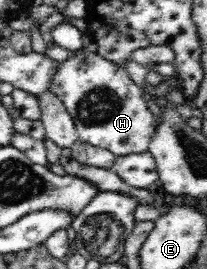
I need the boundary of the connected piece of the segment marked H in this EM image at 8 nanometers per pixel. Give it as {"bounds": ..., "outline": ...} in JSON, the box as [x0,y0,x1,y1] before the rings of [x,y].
{"bounds":[51,45,157,156],"outline":[[[89,45],[60,65],[53,79],[51,92],[59,98],[73,118],[78,140],[102,148],[116,156],[145,153],[157,129],[145,101],[144,92],[131,81],[126,69],[111,64],[94,52]]]}

